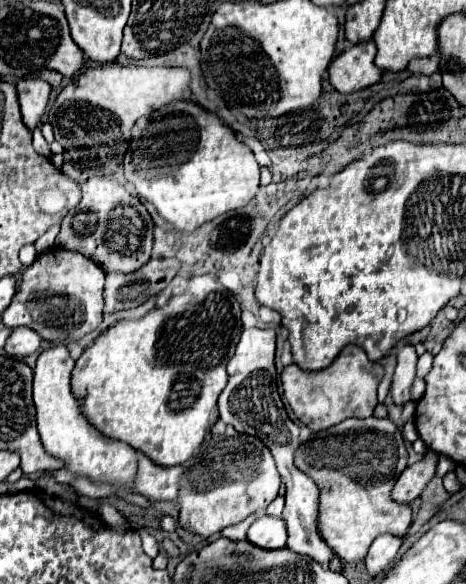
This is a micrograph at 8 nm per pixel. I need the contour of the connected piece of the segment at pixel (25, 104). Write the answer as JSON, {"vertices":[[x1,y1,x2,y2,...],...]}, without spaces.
{"vertices":[[25,79,17,83,17,95,25,125,35,131,41,125,41,117,49,105,51,85,41,79]]}

